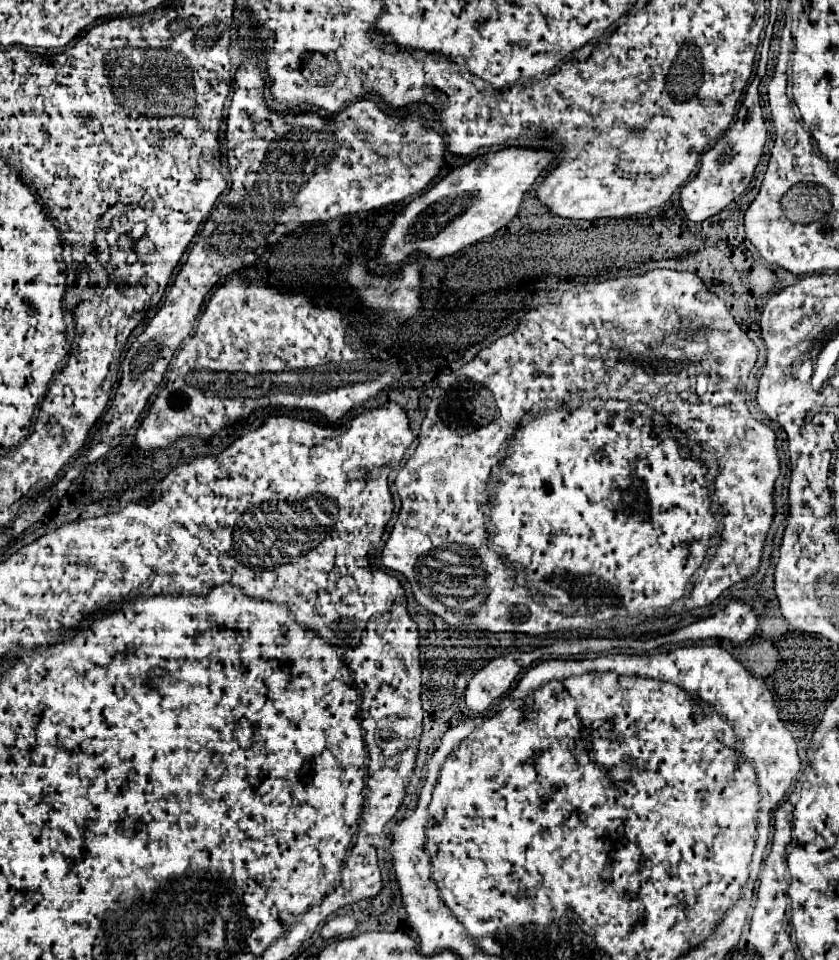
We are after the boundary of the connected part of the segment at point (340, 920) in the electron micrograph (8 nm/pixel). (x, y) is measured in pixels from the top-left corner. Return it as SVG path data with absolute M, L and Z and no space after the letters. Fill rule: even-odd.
M336 915L332 921L328 921L322 927L322 939L332 939L332 937L340 937L340 935L348 935L352 933L356 927L356 919L350 915Z

